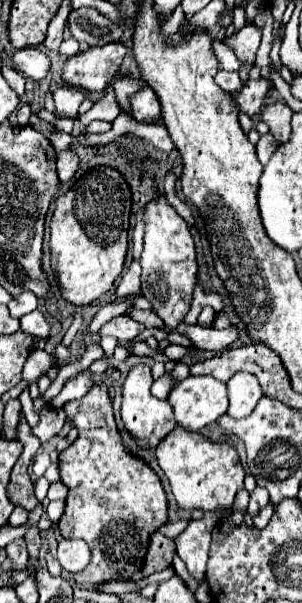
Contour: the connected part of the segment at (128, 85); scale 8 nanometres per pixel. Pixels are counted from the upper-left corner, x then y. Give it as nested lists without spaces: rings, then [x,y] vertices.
[[[141,77],[137,79],[119,79],[115,83],[115,93],[117,93],[117,99],[119,99],[119,105],[125,109],[125,111],[131,111],[131,103],[129,103],[129,97],[133,91],[141,91],[141,87],[147,85]]]

